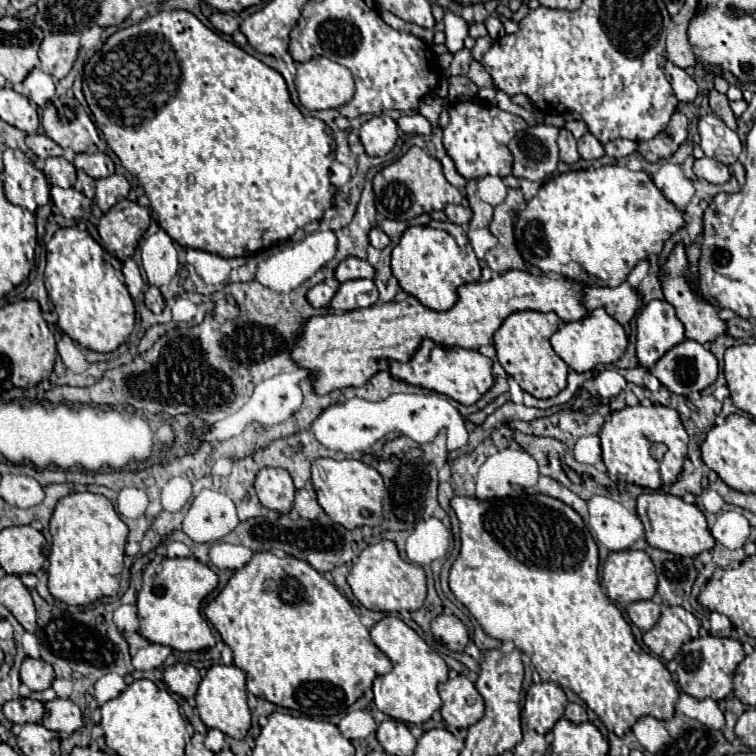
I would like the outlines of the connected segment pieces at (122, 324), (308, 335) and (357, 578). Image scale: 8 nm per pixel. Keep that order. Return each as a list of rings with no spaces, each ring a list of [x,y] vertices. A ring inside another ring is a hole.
[[[61,227],[55,231],[53,239],[47,243],[45,287],[47,287],[49,299],[53,301],[55,311],[59,315],[59,321],[57,321],[59,327],[81,347],[107,353],[107,351],[115,351],[131,335],[131,331],[135,327],[135,307],[133,307],[133,299],[125,287],[125,277],[109,261],[105,261],[103,247],[85,229]]]
[[[505,271],[493,275],[485,283],[475,281],[459,287],[457,303],[441,313],[421,305],[409,295],[403,303],[381,303],[345,313],[317,315],[301,325],[289,355],[297,367],[311,371],[311,383],[317,395],[327,395],[343,387],[361,387],[371,375],[387,369],[379,359],[407,361],[425,337],[443,345],[479,349],[481,345],[493,343],[493,333],[515,311],[555,311],[563,321],[583,319],[587,309],[581,305],[583,293],[575,291],[575,285],[575,281],[563,277],[537,277],[527,271]]]
[[[387,539],[363,549],[361,555],[353,561],[353,567],[347,575],[347,583],[351,585],[353,595],[359,599],[359,603],[371,611],[385,613],[395,613],[403,609],[417,611],[427,597],[425,581],[427,577],[423,567],[401,559],[397,545]]]

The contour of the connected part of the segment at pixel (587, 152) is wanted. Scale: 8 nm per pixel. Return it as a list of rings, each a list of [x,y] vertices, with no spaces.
[[[585,133],[585,135],[577,141],[577,145],[579,145],[579,153],[581,153],[583,159],[599,159],[599,157],[605,155],[603,145],[601,145],[591,133]]]

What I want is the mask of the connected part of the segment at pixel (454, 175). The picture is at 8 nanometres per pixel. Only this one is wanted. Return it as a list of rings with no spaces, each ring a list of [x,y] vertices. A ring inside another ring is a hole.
[[[445,155],[440,162],[447,181],[457,188],[464,188],[467,180],[457,172],[453,160],[448,155]]]

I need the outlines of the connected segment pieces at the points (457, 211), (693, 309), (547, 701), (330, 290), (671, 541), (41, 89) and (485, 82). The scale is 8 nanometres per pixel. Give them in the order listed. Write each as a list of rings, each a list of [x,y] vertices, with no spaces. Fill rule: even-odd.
[[[447,205],[445,213],[447,213],[447,219],[457,225],[467,225],[473,215],[471,207],[467,207],[467,205]]]
[[[677,245],[671,251],[667,263],[661,269],[661,283],[663,283],[665,301],[669,301],[675,307],[675,313],[677,313],[679,321],[685,325],[685,337],[687,339],[695,339],[697,343],[707,345],[707,343],[713,343],[719,335],[725,333],[727,325],[725,325],[725,321],[721,321],[717,317],[719,307],[711,305],[709,301],[705,301],[699,293],[691,291],[691,287],[689,287],[689,281],[687,281],[687,255],[685,255],[685,247],[683,245]]]
[[[553,681],[533,683],[525,695],[525,721],[531,729],[545,735],[551,731],[557,719],[563,717],[567,697],[559,685]]]
[[[327,277],[325,281],[321,281],[319,285],[315,285],[309,293],[307,293],[307,299],[313,307],[325,307],[329,305],[329,301],[333,299],[333,295],[337,293],[339,289],[339,281],[335,277]]]
[[[643,493],[637,499],[637,515],[645,525],[645,537],[651,547],[671,551],[683,557],[695,557],[715,547],[715,539],[707,527],[705,515],[697,509],[697,505],[689,505],[681,497],[669,493]]]
[[[39,67],[33,69],[25,81],[23,81],[23,91],[21,91],[27,99],[31,99],[33,103],[37,103],[39,107],[43,107],[45,103],[49,103],[55,95],[55,83],[53,77],[47,75],[45,71],[41,71]]]
[[[471,61],[471,67],[469,67],[469,73],[467,77],[477,85],[477,87],[493,87],[491,83],[491,75],[485,71],[485,67],[479,63],[479,61]]]

